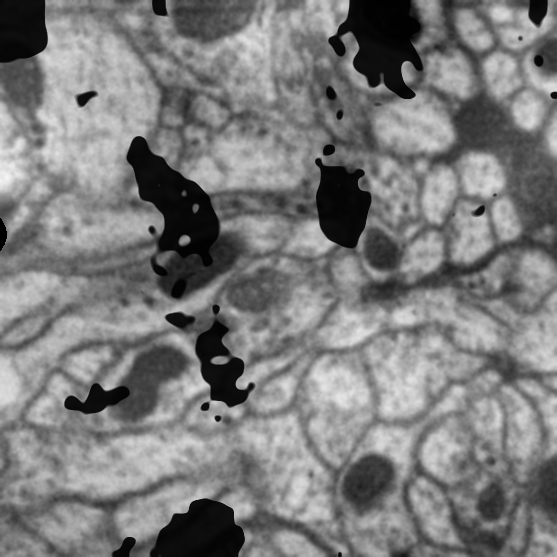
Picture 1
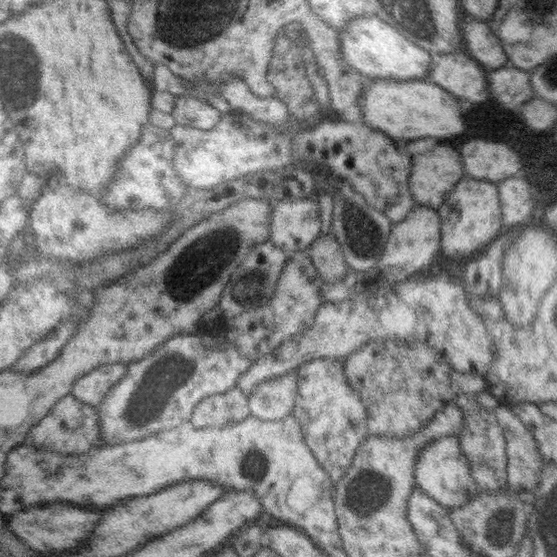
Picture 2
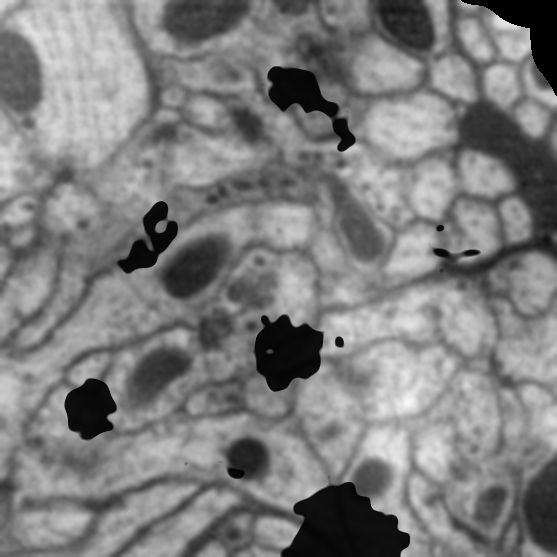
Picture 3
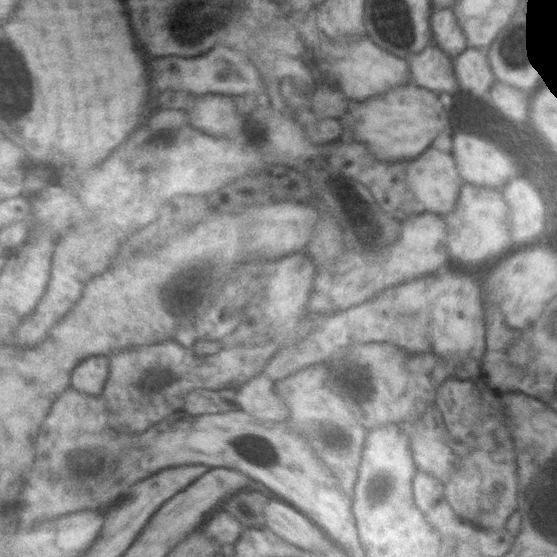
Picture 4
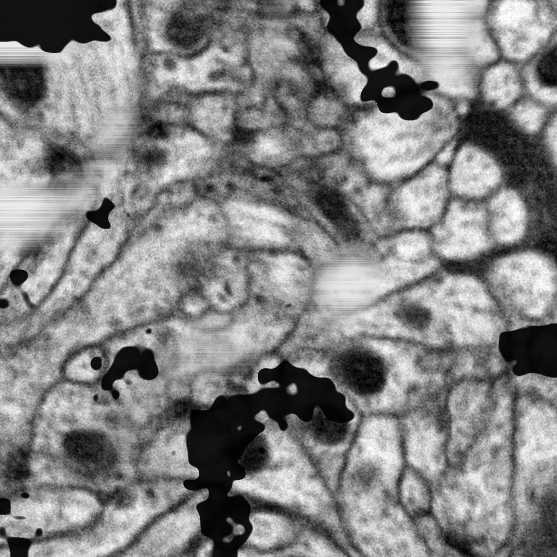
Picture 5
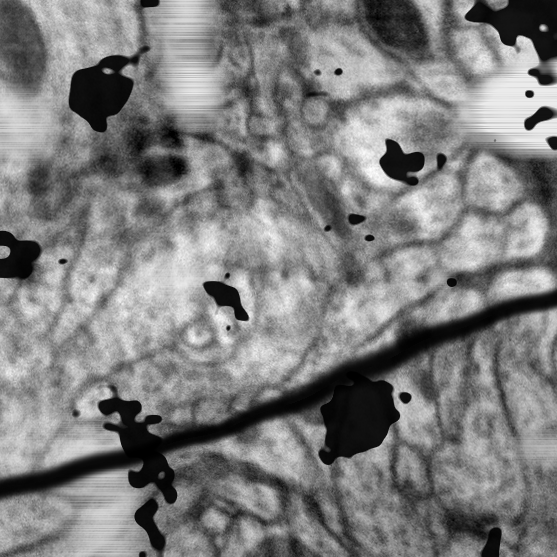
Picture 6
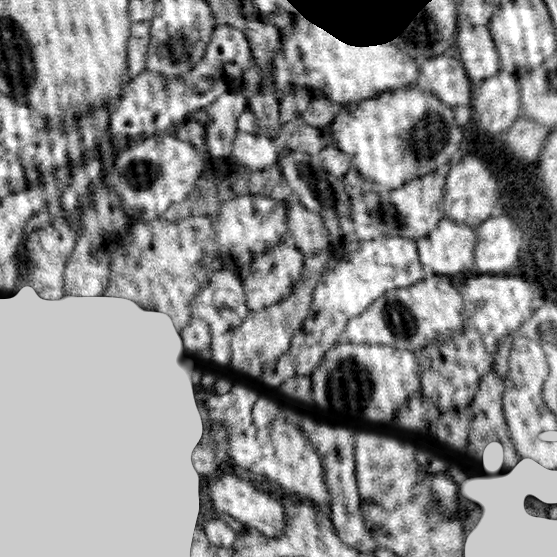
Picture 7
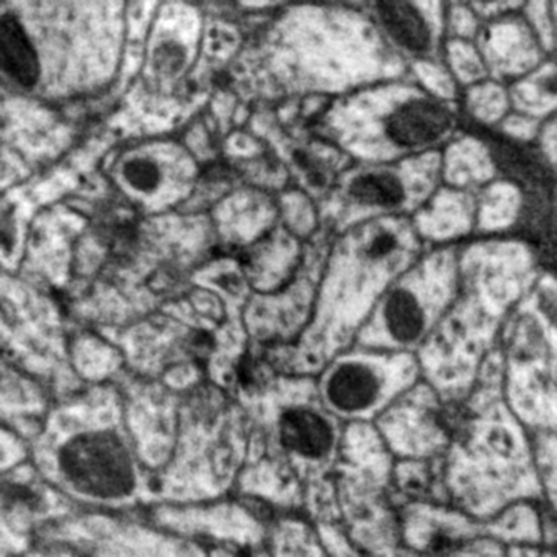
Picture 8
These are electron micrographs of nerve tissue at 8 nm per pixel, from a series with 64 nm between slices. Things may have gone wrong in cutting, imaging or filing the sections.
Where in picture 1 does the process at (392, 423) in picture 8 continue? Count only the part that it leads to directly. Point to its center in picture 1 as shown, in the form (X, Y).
(447, 452)

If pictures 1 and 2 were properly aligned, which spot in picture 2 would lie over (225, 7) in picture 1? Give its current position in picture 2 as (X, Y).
(204, 14)

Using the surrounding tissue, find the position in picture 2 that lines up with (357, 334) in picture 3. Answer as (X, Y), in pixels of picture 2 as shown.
(352, 331)

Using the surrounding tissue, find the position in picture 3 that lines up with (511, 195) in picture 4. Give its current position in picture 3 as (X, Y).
(502, 208)

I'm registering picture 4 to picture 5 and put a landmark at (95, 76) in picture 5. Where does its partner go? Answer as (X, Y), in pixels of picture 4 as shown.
(88, 88)

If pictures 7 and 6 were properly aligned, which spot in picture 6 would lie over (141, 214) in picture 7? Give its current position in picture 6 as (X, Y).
(159, 208)

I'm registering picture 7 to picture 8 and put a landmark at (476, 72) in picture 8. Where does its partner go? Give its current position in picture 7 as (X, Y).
(487, 65)

